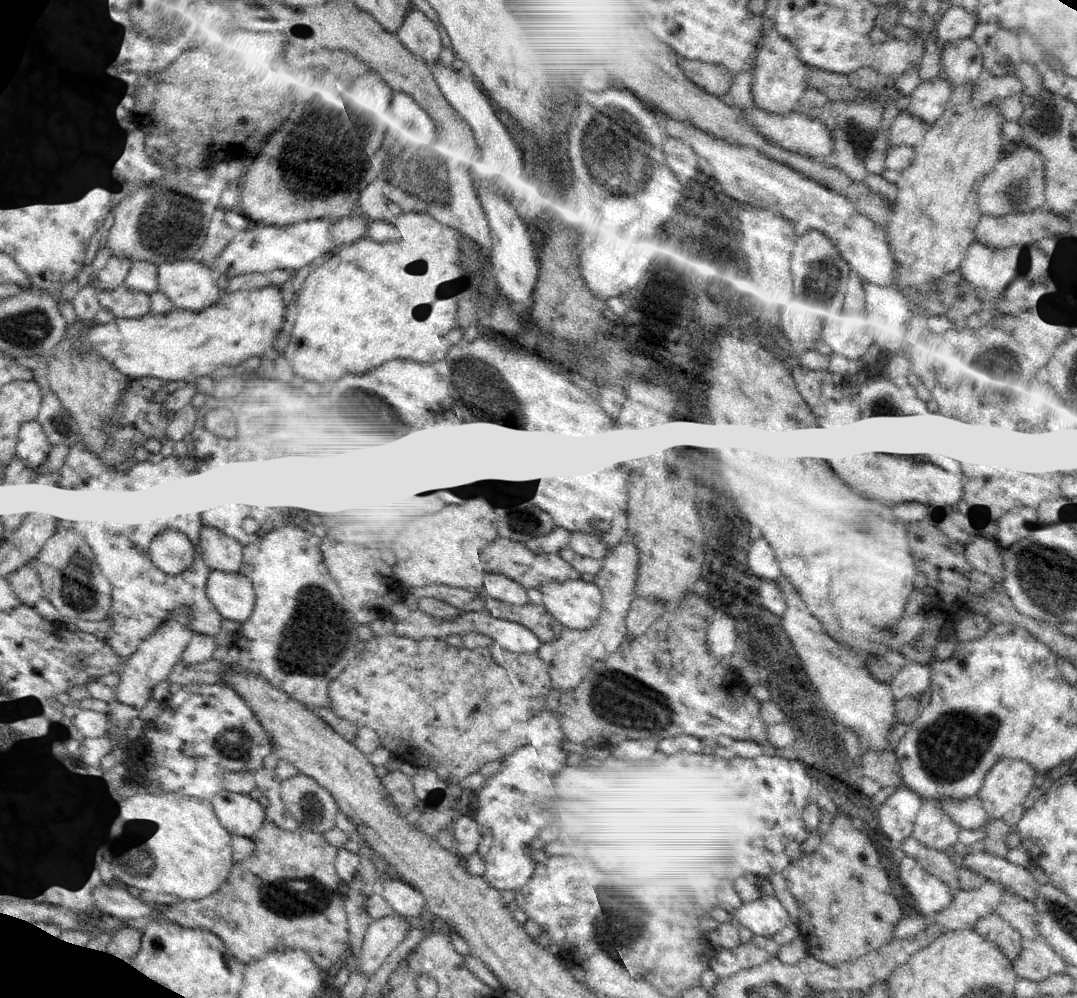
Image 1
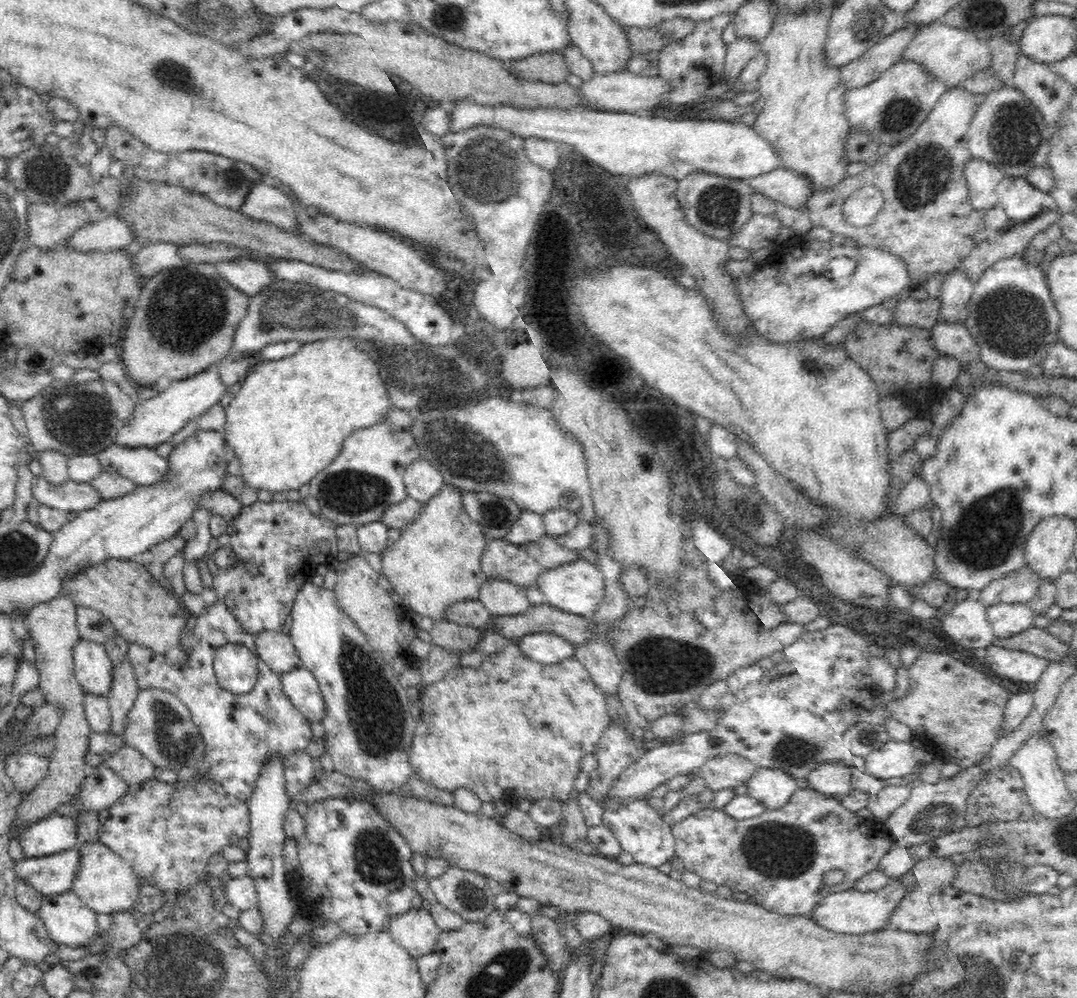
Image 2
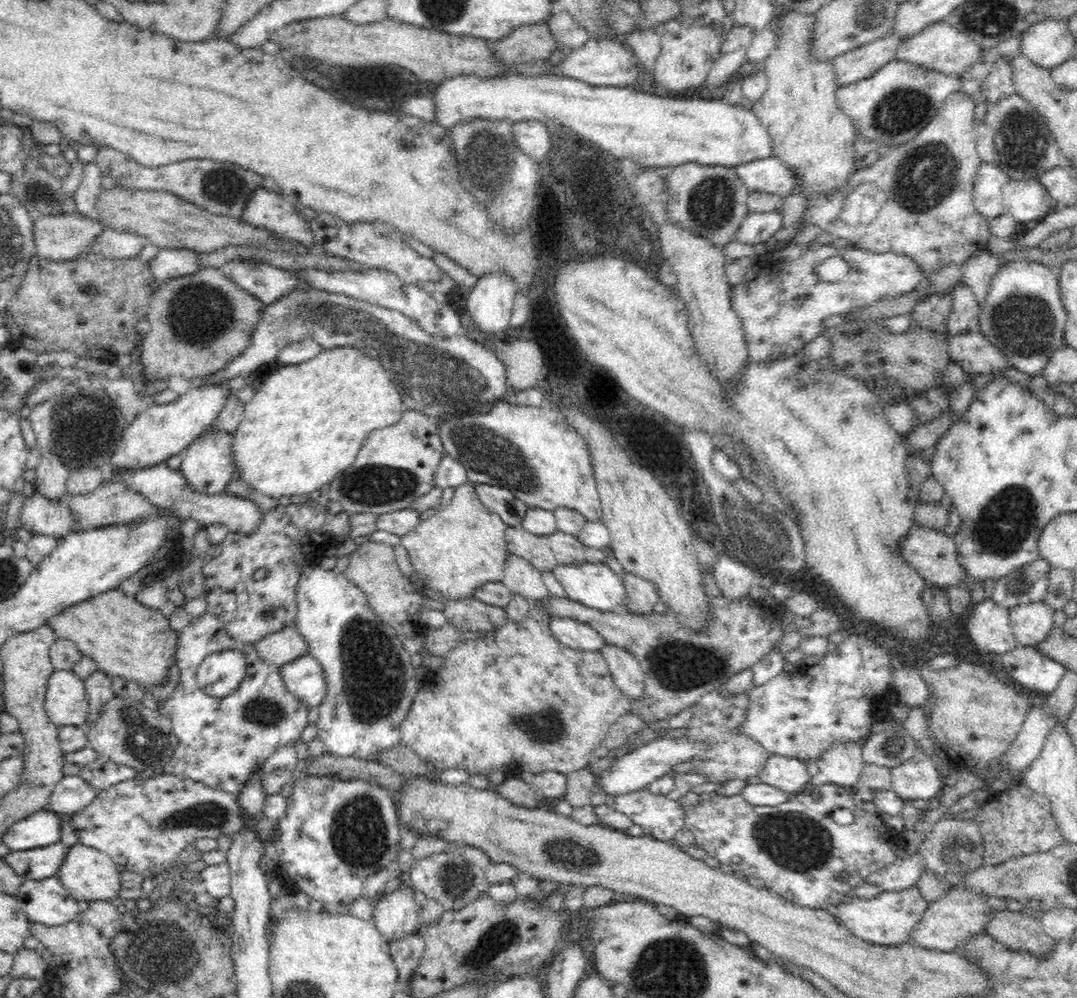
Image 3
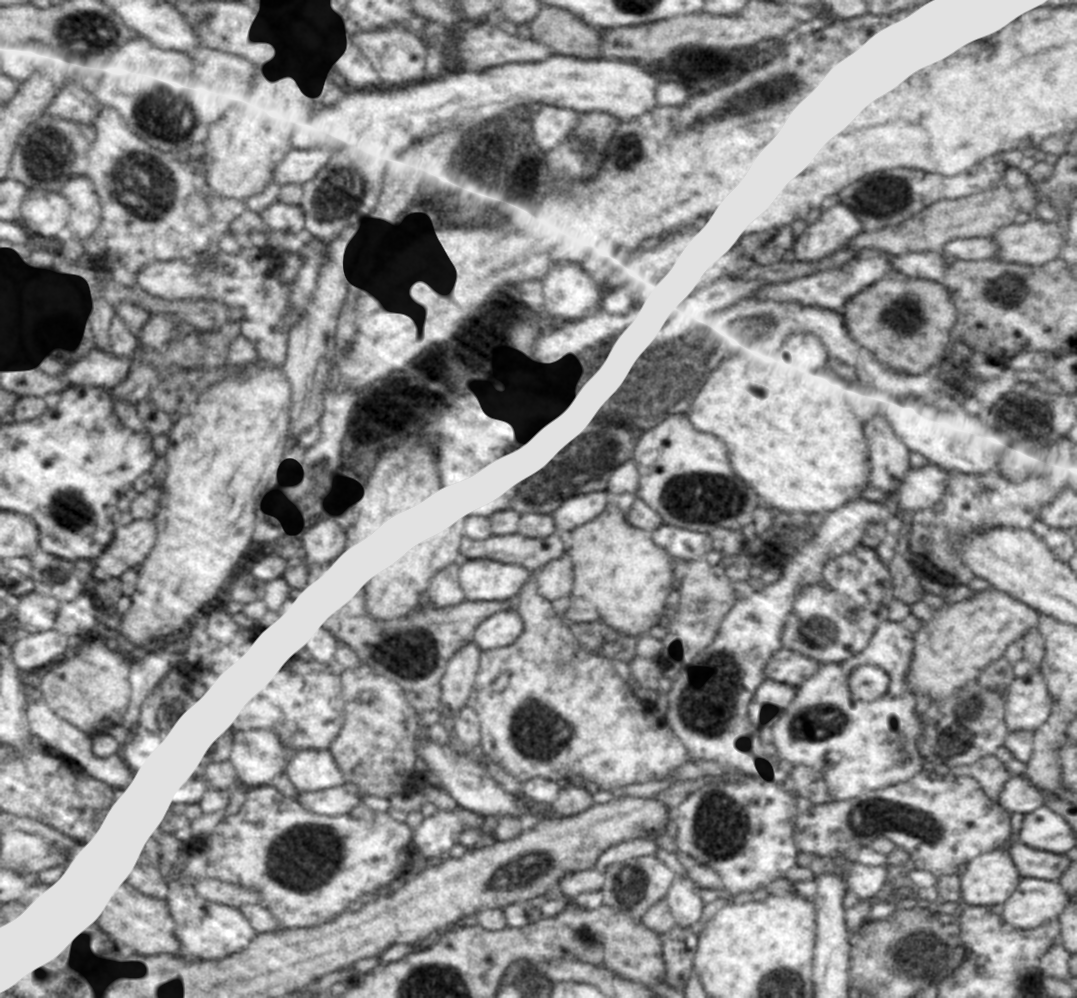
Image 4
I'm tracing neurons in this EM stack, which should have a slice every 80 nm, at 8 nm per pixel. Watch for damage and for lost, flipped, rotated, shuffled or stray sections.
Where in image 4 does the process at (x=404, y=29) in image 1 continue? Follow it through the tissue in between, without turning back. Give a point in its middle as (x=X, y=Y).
(x=833, y=229)

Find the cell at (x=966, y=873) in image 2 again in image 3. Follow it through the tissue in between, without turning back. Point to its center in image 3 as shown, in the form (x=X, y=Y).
(x=1016, y=931)

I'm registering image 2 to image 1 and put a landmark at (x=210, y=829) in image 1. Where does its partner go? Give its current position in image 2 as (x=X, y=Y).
(x=395, y=964)

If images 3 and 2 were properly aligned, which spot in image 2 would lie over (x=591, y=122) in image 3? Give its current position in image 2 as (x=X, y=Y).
(x=594, y=142)

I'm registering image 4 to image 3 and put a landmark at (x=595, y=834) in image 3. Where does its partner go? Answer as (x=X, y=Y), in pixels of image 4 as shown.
(x=500, y=851)

